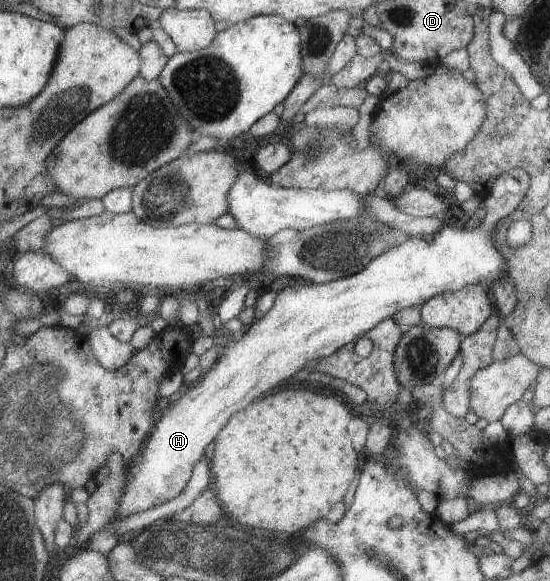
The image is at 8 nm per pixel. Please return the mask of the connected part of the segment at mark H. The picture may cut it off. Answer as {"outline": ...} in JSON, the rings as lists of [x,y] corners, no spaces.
{"outline":[[[513,168],[507,171],[501,172],[499,176],[497,176],[491,184],[488,194],[483,197],[481,203],[484,204],[485,216],[483,222],[479,224],[477,228],[469,229],[469,230],[458,230],[456,228],[450,227],[441,227],[435,234],[431,234],[425,237],[409,237],[408,240],[405,242],[397,245],[391,246],[387,251],[384,251],[381,255],[374,257],[369,264],[367,264],[361,271],[357,273],[351,274],[350,276],[339,278],[338,280],[331,280],[322,284],[310,284],[310,285],[301,285],[295,284],[293,287],[285,287],[281,293],[276,293],[273,307],[257,320],[254,320],[253,323],[249,324],[249,328],[247,331],[242,333],[241,338],[238,341],[229,340],[223,348],[223,355],[217,358],[212,366],[204,371],[201,375],[202,380],[196,380],[192,382],[187,390],[180,395],[177,400],[172,401],[165,409],[162,411],[161,418],[159,421],[156,422],[155,427],[153,430],[150,431],[147,438],[143,441],[143,446],[140,449],[140,452],[133,456],[131,461],[128,463],[128,467],[125,467],[124,473],[124,482],[122,485],[122,492],[118,499],[118,506],[114,515],[113,521],[107,525],[103,525],[103,527],[95,530],[92,534],[88,535],[86,539],[85,546],[88,550],[99,552],[102,554],[107,554],[110,549],[113,549],[119,542],[125,540],[127,536],[122,537],[121,535],[115,533],[113,531],[111,524],[118,519],[123,519],[123,517],[129,517],[129,515],[133,515],[134,513],[139,513],[139,511],[145,511],[154,505],[161,505],[161,503],[165,503],[174,497],[177,497],[183,488],[185,487],[185,483],[189,481],[189,477],[191,477],[191,468],[203,455],[208,455],[210,446],[213,443],[214,439],[216,438],[217,433],[221,427],[226,424],[226,421],[233,415],[233,412],[239,411],[243,409],[246,405],[249,405],[253,400],[257,400],[258,397],[261,397],[265,391],[270,391],[273,387],[277,387],[281,381],[285,381],[285,379],[289,379],[289,377],[293,377],[293,373],[297,373],[299,369],[303,369],[305,367],[305,363],[307,361],[311,361],[311,359],[319,359],[323,357],[330,356],[334,351],[337,351],[337,348],[340,348],[342,345],[346,343],[353,342],[360,337],[362,333],[365,333],[367,330],[370,330],[374,325],[377,325],[380,321],[383,321],[385,318],[391,317],[396,311],[399,311],[403,308],[413,307],[413,308],[420,308],[425,300],[428,300],[430,297],[434,295],[443,293],[443,292],[454,292],[465,285],[469,284],[479,284],[485,288],[488,288],[492,281],[495,281],[497,278],[500,278],[505,272],[504,266],[504,258],[494,245],[493,241],[493,231],[497,226],[497,222],[501,219],[509,215],[514,209],[519,205],[519,202],[523,197],[525,197],[525,192],[528,190],[530,184],[529,176],[524,169],[521,168]]]}

